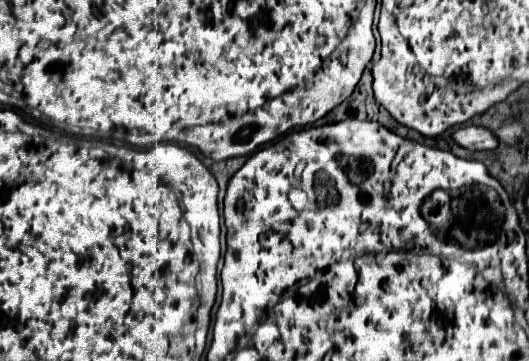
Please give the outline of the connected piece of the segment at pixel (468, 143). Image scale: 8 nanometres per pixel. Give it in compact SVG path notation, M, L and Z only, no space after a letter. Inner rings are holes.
M462 127L452 135L462 147L472 149L472 151L486 151L486 149L496 149L498 147L498 137L488 129L488 127Z

